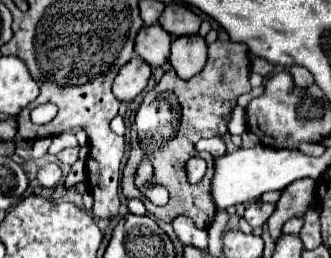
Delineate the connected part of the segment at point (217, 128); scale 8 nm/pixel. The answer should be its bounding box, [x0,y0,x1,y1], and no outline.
[121,28,251,228]

